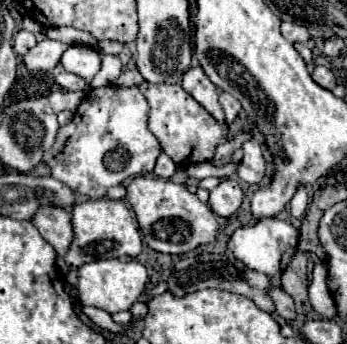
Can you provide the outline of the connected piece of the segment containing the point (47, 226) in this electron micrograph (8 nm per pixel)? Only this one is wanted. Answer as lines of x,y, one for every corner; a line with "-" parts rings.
41,206
31,218
31,222
37,226
41,236
55,248
57,254
65,254
69,242
73,240
69,212
59,206

